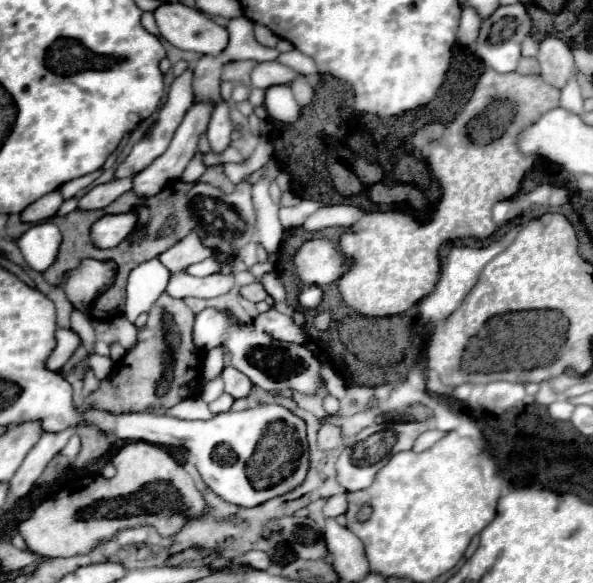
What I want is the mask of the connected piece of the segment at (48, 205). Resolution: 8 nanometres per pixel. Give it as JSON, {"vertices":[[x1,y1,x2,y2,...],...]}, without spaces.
{"vertices":[[59,190,49,192,43,198,39,198,37,202,33,202,31,206,27,206,21,212,21,218,25,222,43,222,43,220,49,220,49,218,53,218,57,214,61,202,63,202,63,198,61,198]]}

